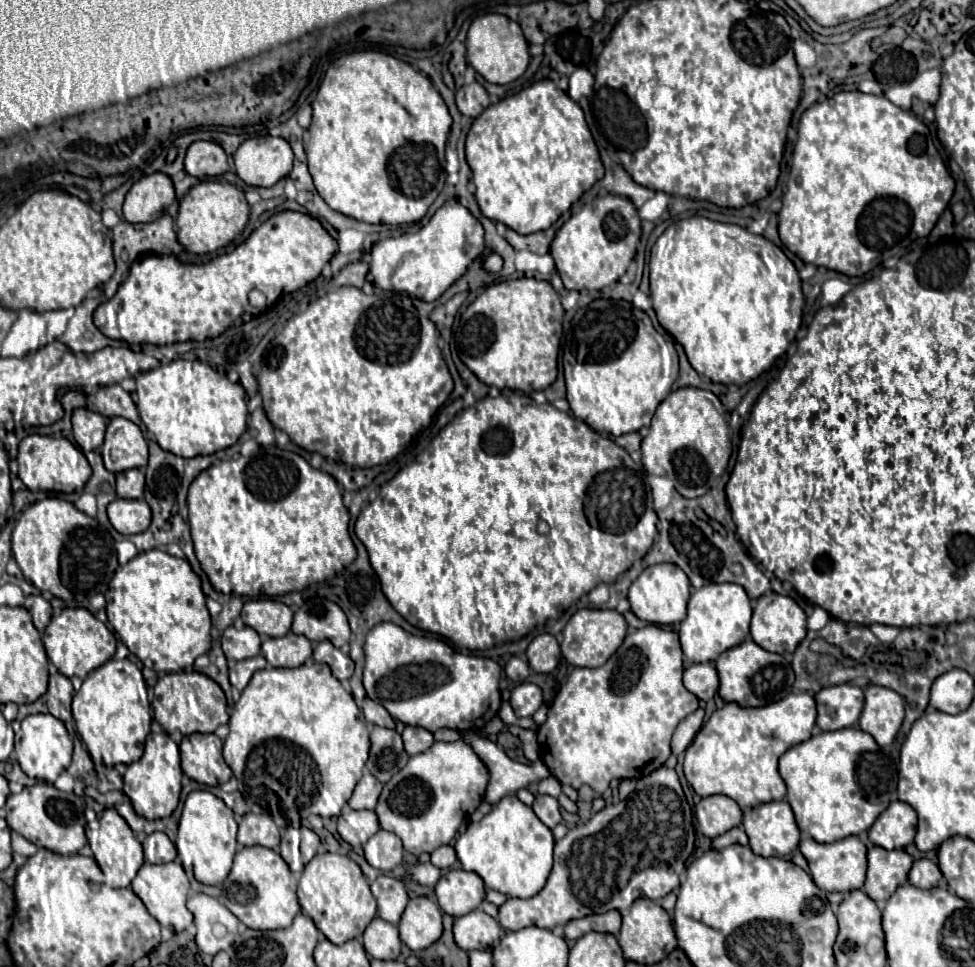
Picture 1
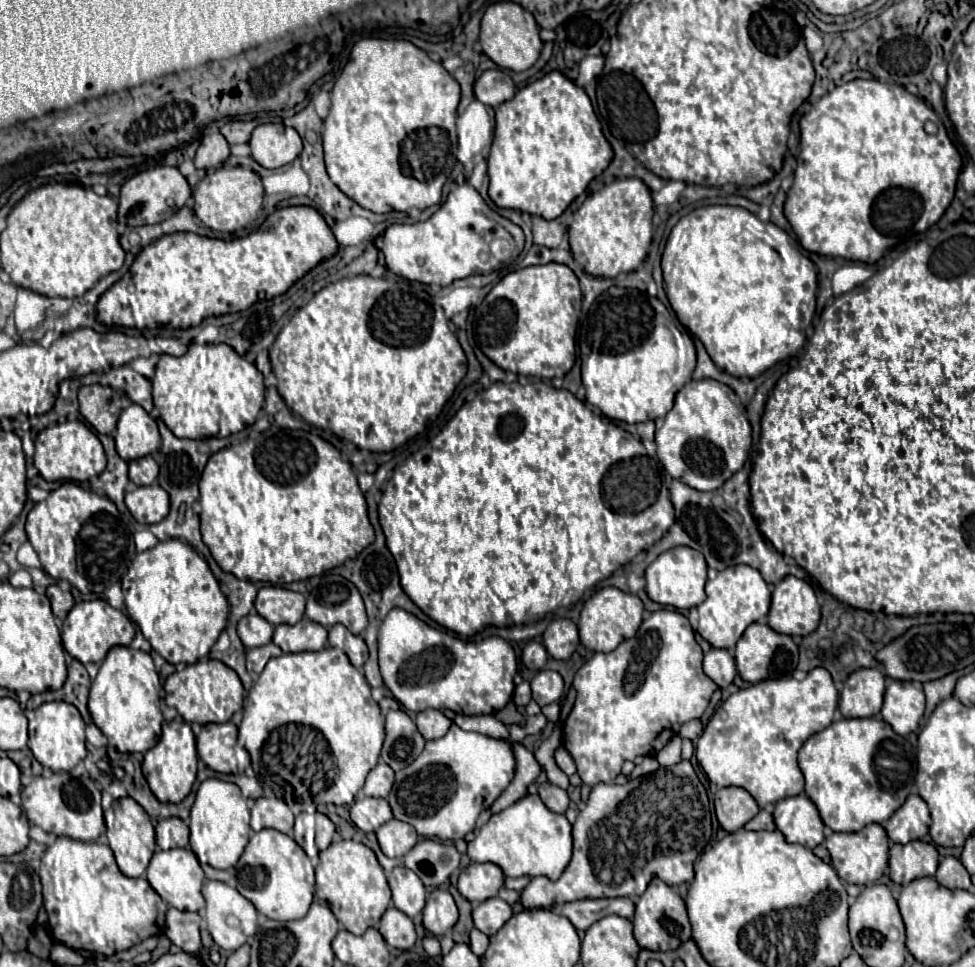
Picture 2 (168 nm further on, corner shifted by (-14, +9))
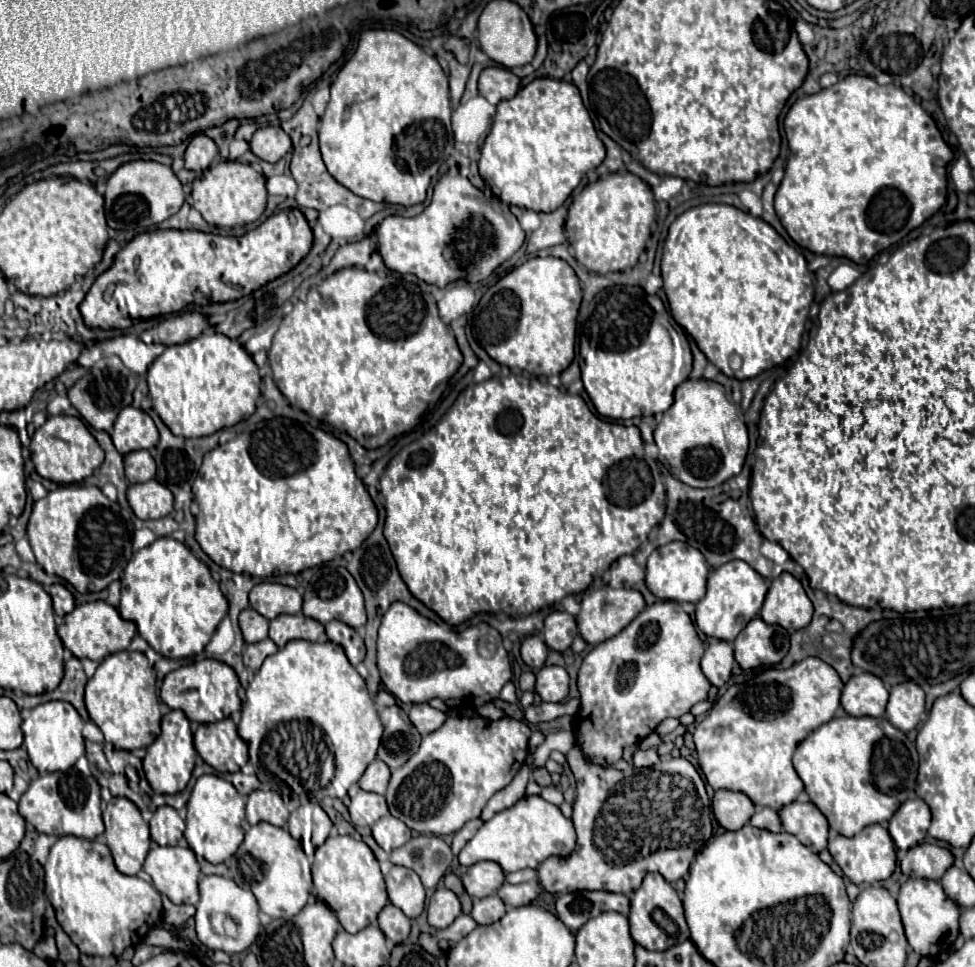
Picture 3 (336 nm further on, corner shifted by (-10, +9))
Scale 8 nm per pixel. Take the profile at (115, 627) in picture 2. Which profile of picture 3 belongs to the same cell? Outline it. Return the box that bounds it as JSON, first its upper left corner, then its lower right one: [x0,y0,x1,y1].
[58,600,136,662]

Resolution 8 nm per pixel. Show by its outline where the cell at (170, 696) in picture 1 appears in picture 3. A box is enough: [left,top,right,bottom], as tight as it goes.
[160,658,240,722]

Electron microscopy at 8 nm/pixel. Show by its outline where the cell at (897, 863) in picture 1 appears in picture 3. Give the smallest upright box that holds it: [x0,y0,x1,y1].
[900,844,954,880]

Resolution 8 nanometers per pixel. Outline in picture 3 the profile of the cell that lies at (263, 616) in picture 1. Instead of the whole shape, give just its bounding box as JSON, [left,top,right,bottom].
[250,582,302,620]

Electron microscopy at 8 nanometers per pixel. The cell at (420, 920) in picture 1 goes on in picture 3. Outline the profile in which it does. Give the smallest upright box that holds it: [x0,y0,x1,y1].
[428,888,462,930]

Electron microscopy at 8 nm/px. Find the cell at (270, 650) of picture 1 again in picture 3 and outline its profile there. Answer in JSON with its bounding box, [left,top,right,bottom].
[270,614,324,648]

